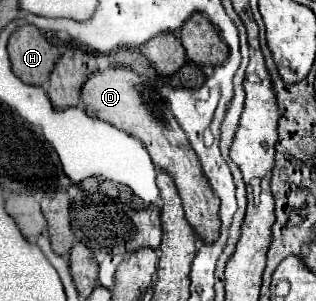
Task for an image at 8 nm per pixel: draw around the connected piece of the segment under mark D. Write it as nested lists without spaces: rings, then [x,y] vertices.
[[[110,66],[102,72],[92,74],[84,88],[82,88],[82,100],[80,108],[100,120],[110,122],[112,126],[130,132],[134,138],[138,138],[144,148],[148,150],[152,162],[166,174],[170,174],[176,182],[176,188],[180,192],[180,198],[184,202],[184,214],[194,232],[200,236],[202,242],[210,244],[218,240],[220,234],[220,218],[218,208],[220,200],[212,192],[206,176],[200,170],[200,160],[194,150],[190,150],[190,142],[186,142],[186,134],[182,134],[182,128],[178,126],[176,118],[172,116],[168,104],[164,102],[158,84],[148,80],[146,76],[140,76],[128,68]]]

